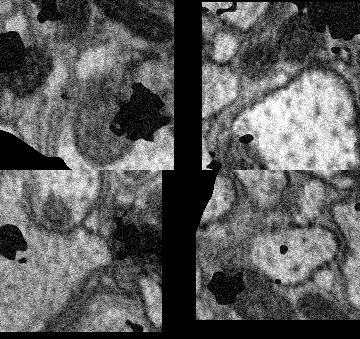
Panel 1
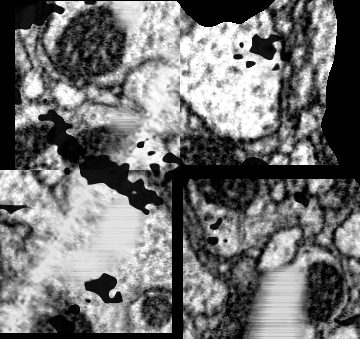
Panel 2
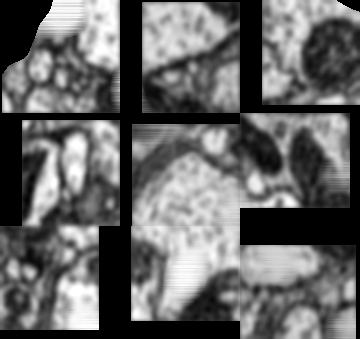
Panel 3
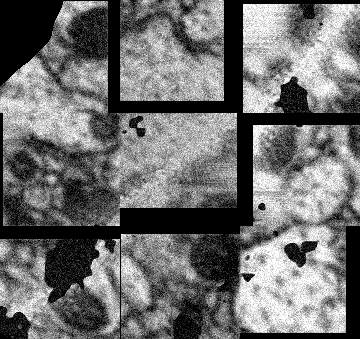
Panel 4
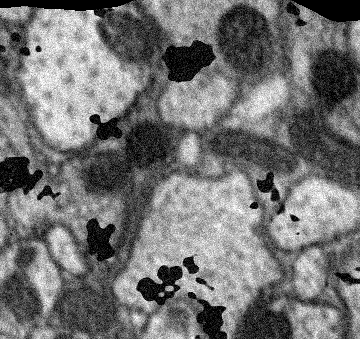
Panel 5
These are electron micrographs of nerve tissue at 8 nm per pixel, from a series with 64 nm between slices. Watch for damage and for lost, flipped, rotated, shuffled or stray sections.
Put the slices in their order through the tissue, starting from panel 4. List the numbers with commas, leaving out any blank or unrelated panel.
4, 2, 3, 1, 5

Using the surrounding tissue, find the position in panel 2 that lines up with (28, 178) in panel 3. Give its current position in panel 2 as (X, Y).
(314, 277)

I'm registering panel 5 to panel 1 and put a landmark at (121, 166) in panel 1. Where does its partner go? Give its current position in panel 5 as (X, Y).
(218, 11)

